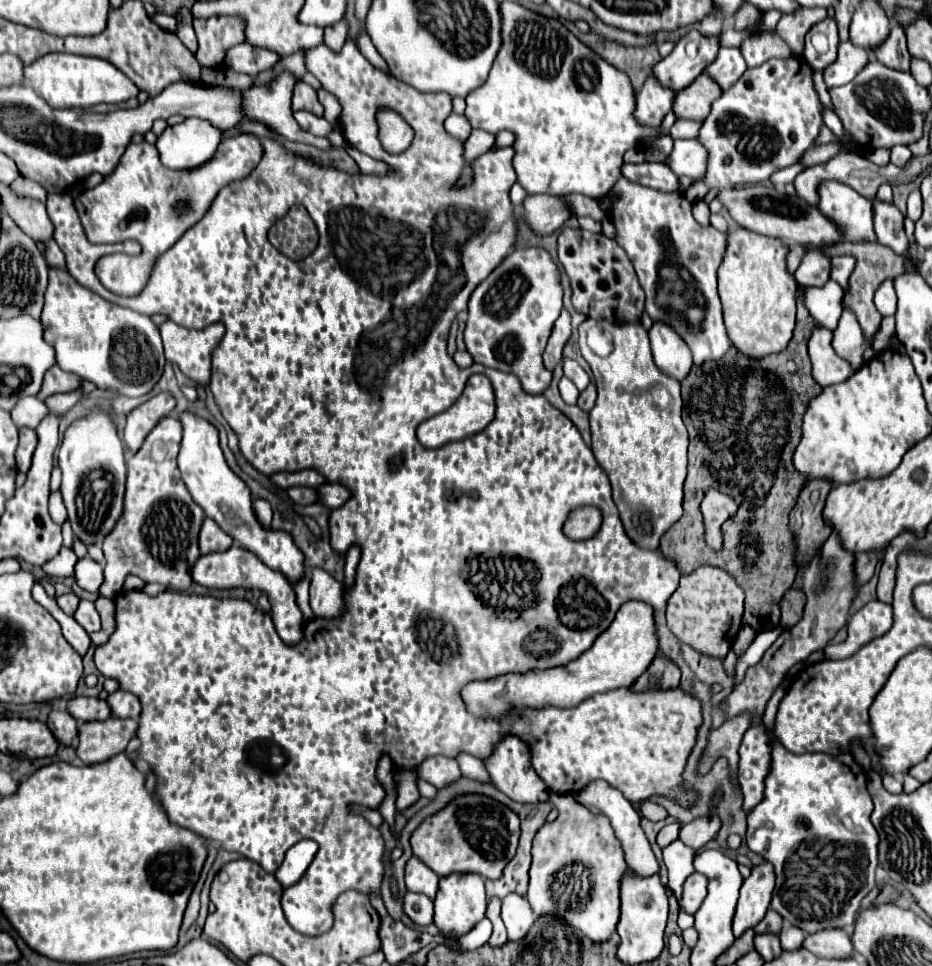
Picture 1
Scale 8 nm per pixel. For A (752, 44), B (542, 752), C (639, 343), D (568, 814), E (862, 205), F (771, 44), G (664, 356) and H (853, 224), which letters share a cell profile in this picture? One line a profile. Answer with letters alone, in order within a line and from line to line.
A F
B
C
D
E H
G

